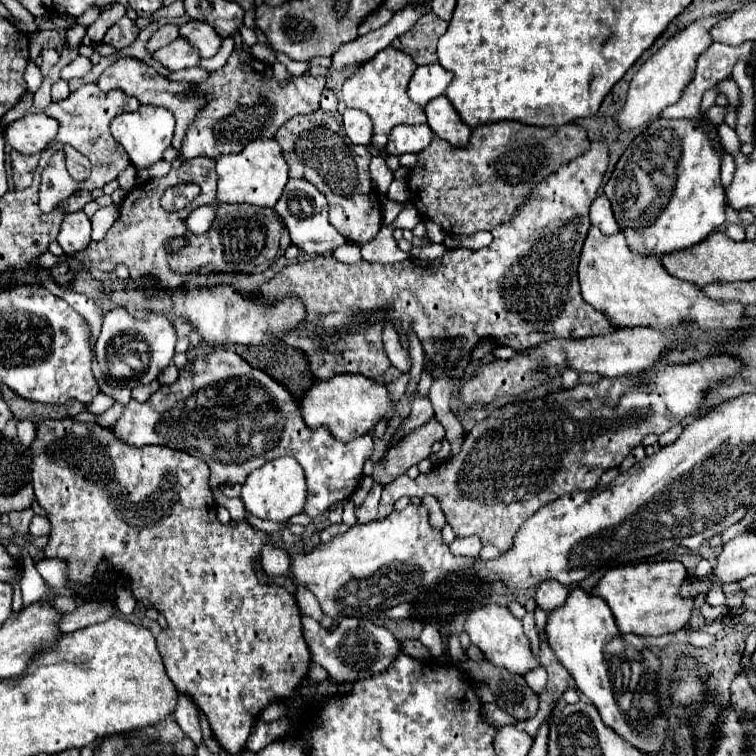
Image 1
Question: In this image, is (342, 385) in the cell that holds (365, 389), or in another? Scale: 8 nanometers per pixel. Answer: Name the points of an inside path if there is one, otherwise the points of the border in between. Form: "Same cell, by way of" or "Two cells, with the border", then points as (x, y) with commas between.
Same cell, by way of (353, 390)

